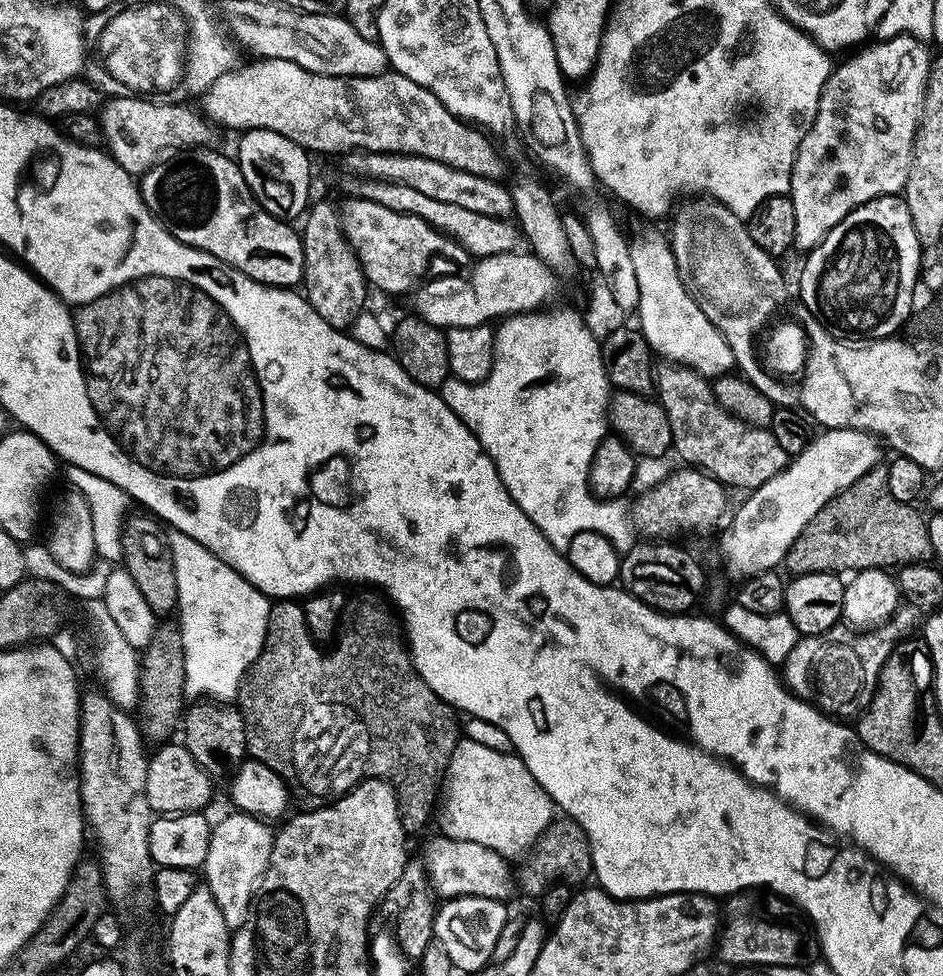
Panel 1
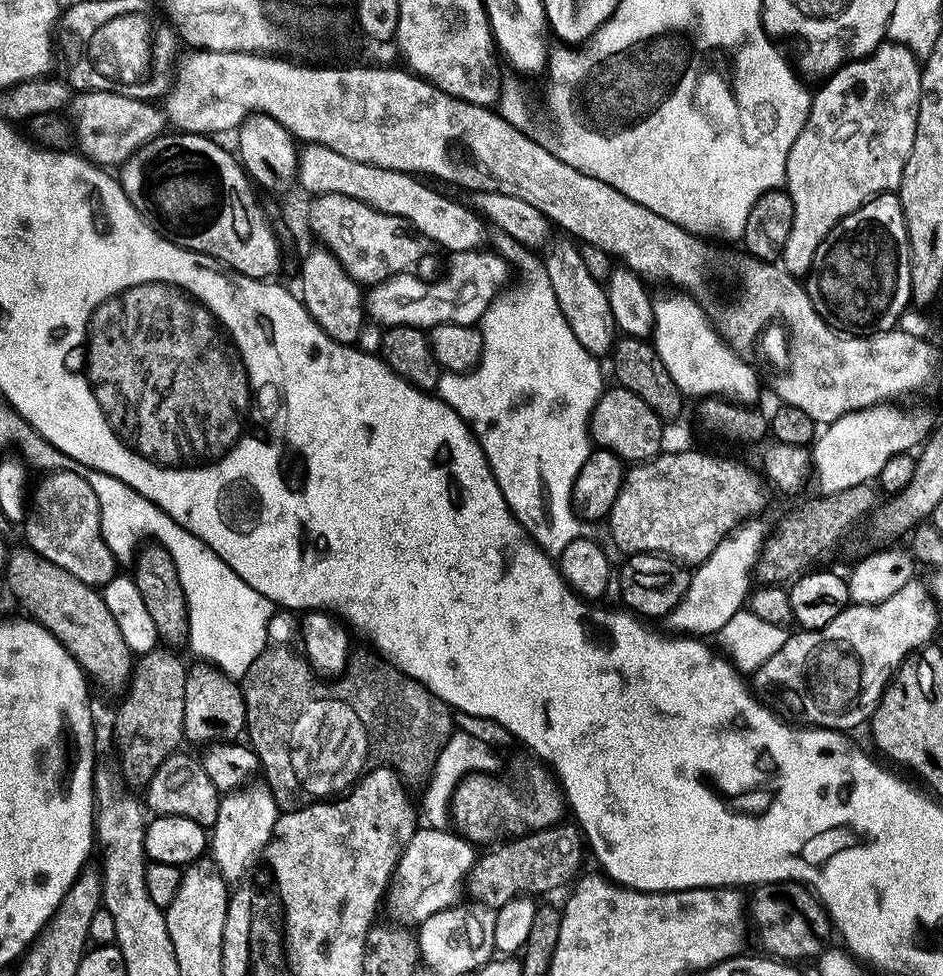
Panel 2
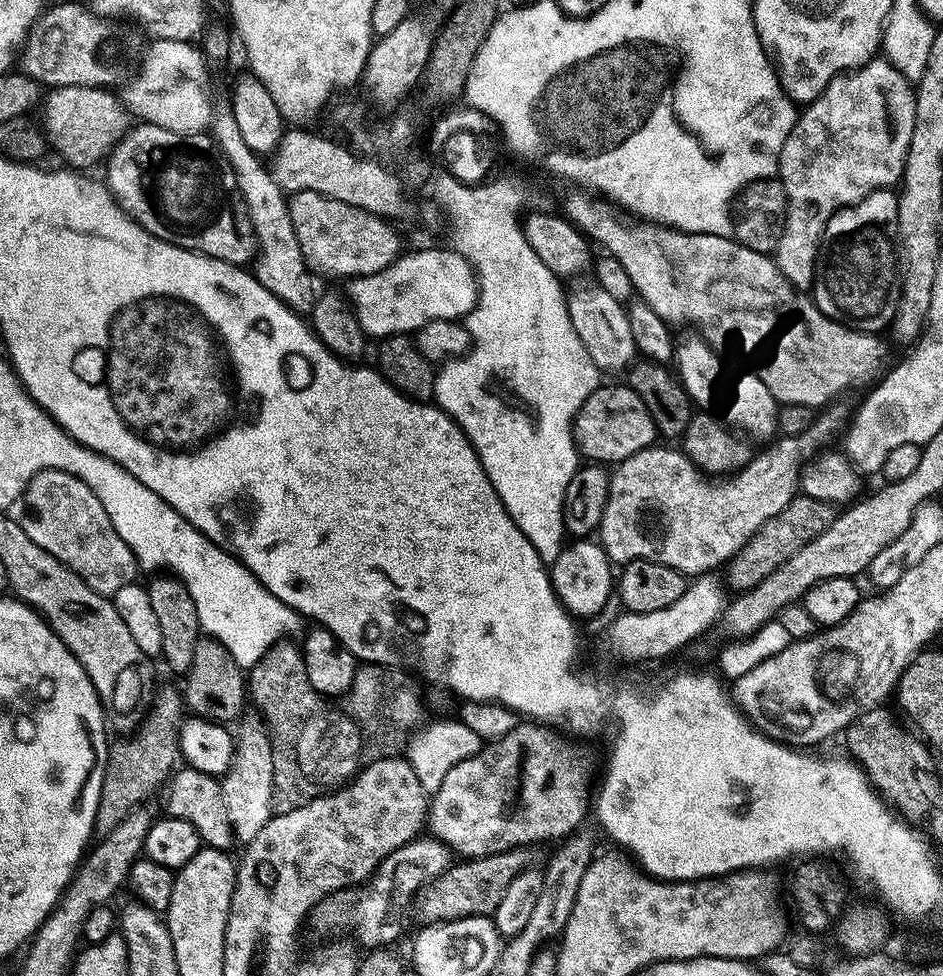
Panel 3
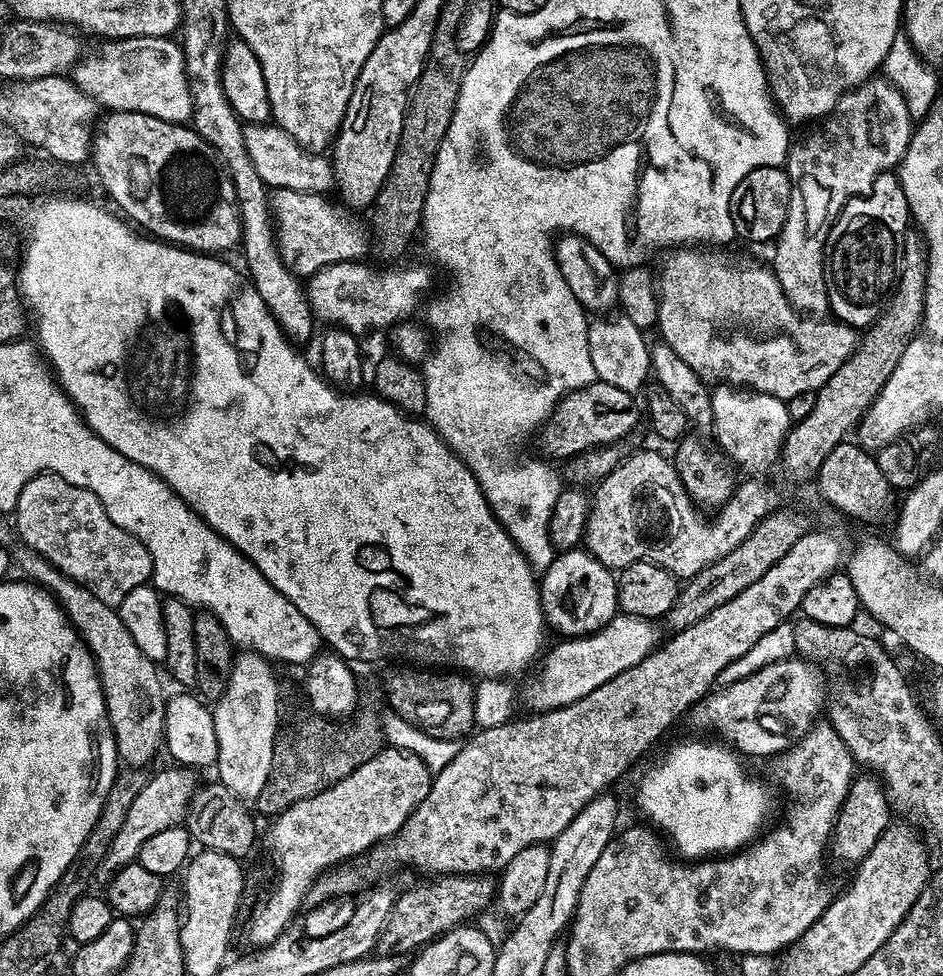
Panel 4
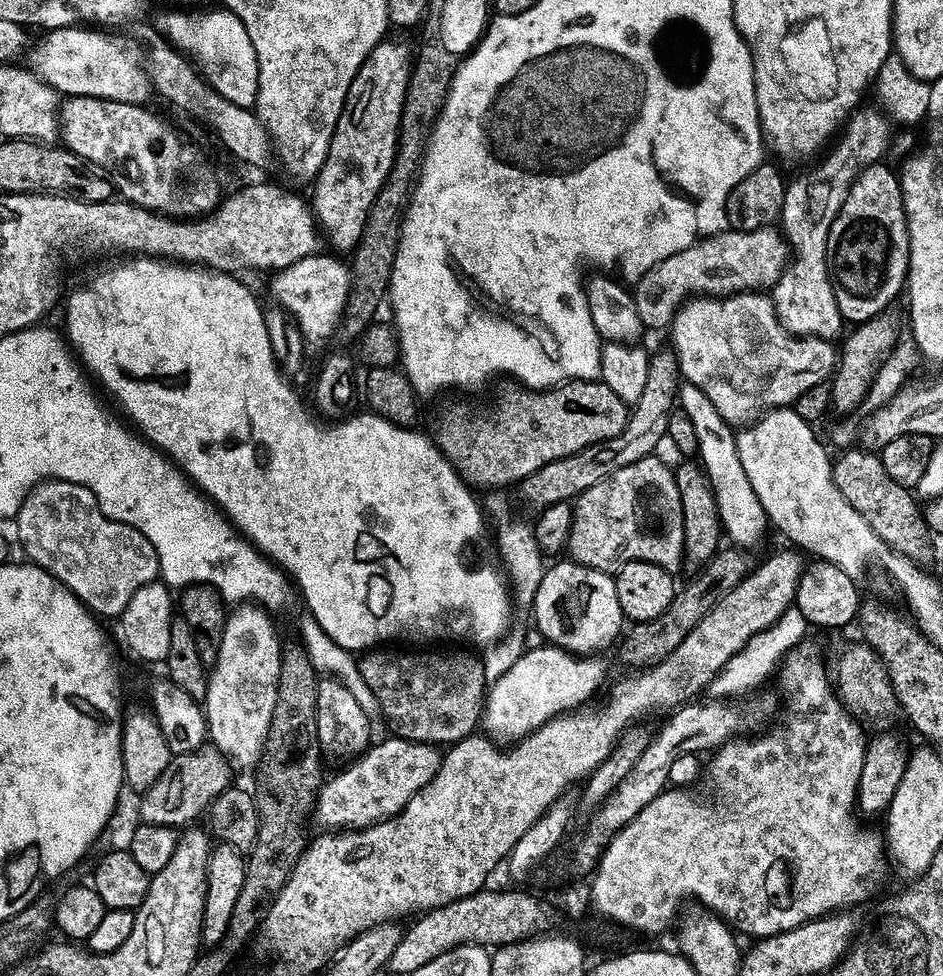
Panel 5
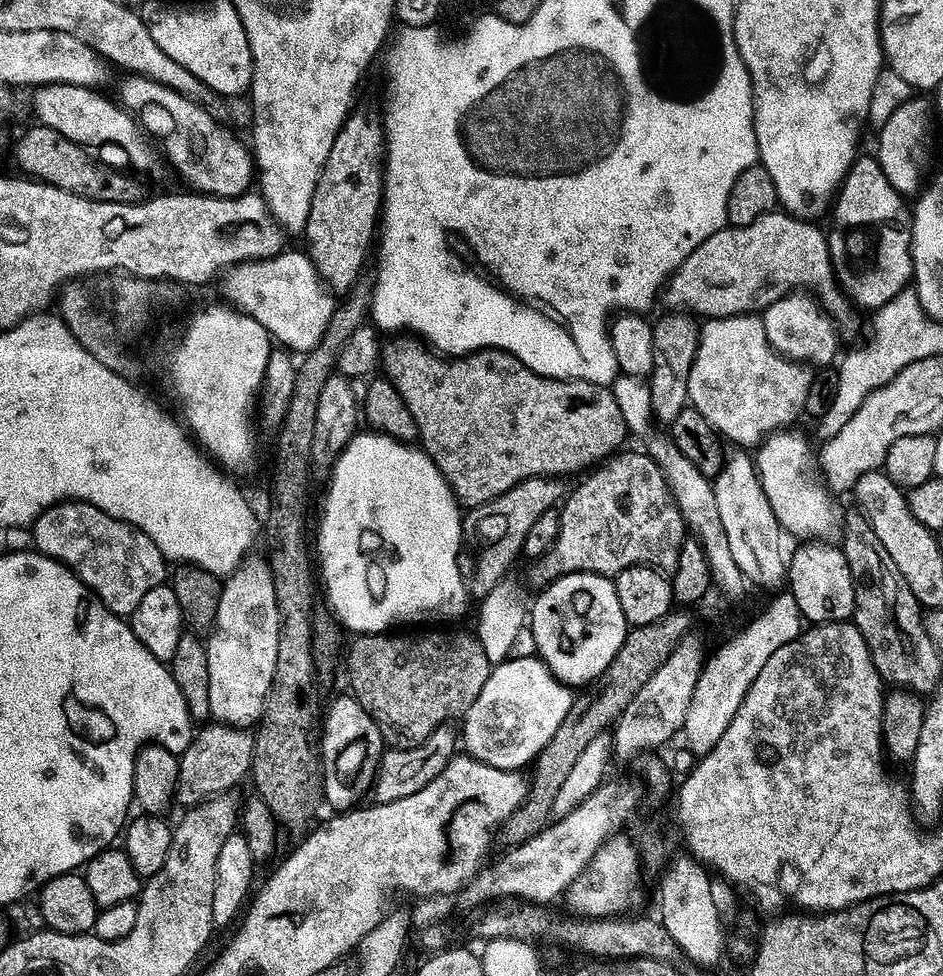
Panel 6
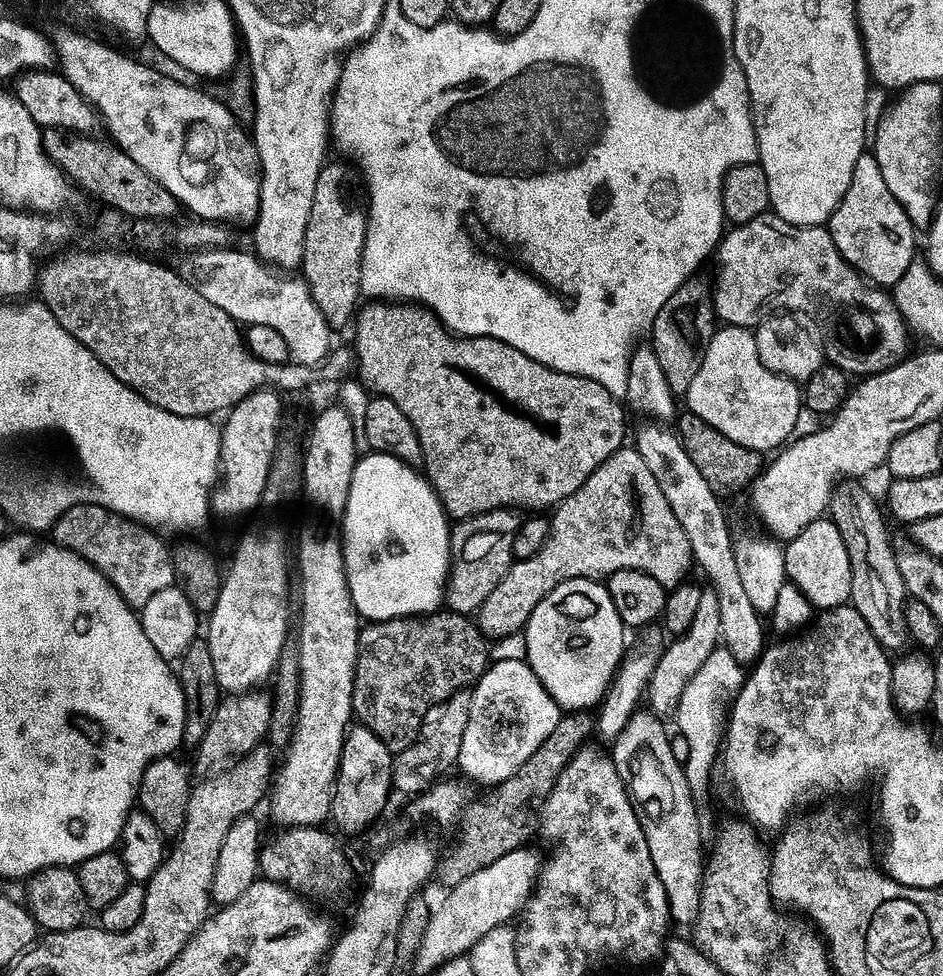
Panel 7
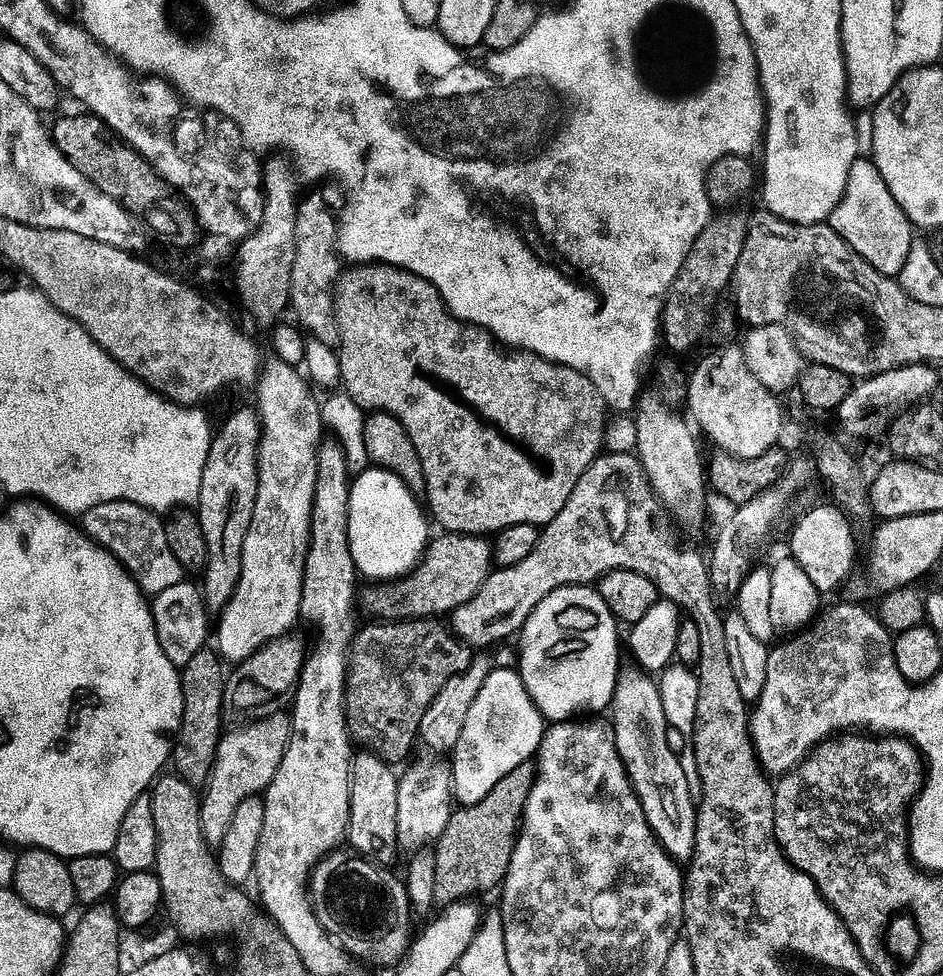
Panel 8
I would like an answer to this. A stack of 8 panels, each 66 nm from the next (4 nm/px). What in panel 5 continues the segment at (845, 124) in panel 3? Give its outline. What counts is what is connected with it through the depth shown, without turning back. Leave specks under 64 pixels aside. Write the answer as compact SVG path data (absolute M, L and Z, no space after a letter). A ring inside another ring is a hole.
M861 107L843 129L839 137L840 145L838 140L835 147L823 157L824 162L813 170L812 176L804 176L801 180L789 183L782 231L794 257L776 287L771 289L770 295L780 325L792 336L836 342L845 335L846 321L834 294L832 273L828 271L830 230L861 172L872 164L881 163L888 148L890 152L894 144L892 130L893 122L879 107Z

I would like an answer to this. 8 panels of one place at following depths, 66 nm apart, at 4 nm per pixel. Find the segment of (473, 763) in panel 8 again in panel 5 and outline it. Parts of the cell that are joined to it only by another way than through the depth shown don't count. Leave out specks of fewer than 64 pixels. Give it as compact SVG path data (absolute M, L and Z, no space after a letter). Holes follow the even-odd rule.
M543 647L525 651L521 660L491 687L486 697L482 728L501 745L515 745L556 717L585 707L608 676L608 668L600 658L581 658L560 648Z

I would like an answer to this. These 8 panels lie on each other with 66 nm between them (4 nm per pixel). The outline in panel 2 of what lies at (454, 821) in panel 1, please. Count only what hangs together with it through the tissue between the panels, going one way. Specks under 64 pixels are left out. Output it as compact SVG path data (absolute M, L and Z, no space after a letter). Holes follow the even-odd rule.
M464 713L457 715L457 723L460 730L453 731L452 737L448 739L448 745L441 752L436 771L429 777L424 792L424 808L422 804L422 820L429 828L447 829L452 814L452 799L456 793L456 787L464 781L465 776L473 774L492 774L497 770L500 760L492 753L491 746L511 745L512 739L508 732L499 723L492 720L480 719Z

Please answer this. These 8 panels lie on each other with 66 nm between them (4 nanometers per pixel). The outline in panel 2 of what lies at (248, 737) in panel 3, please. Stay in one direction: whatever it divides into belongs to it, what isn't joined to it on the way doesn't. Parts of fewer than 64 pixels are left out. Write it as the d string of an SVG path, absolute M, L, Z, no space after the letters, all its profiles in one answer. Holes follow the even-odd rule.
M245 786L221 799L216 825L210 832L211 859L229 882L243 881L257 867L282 815L268 786L252 787Z

